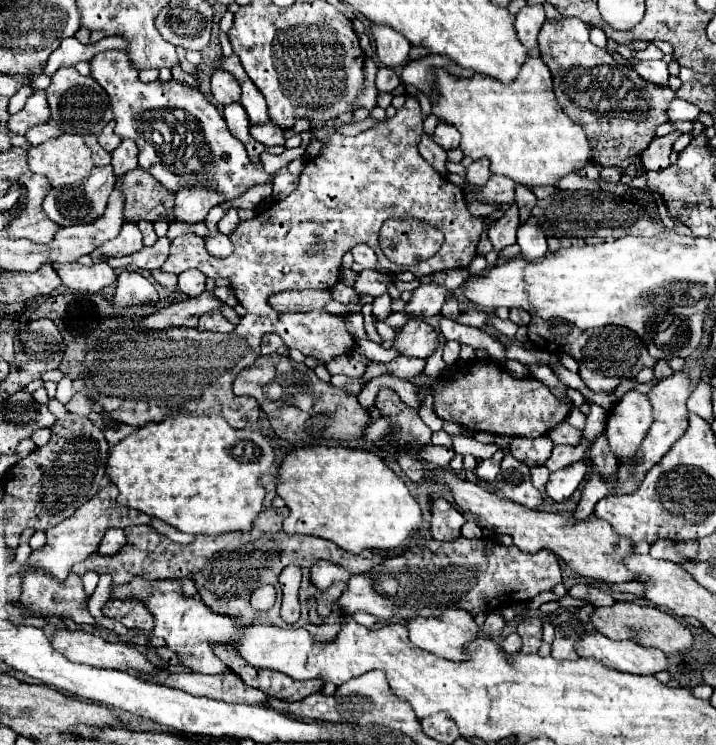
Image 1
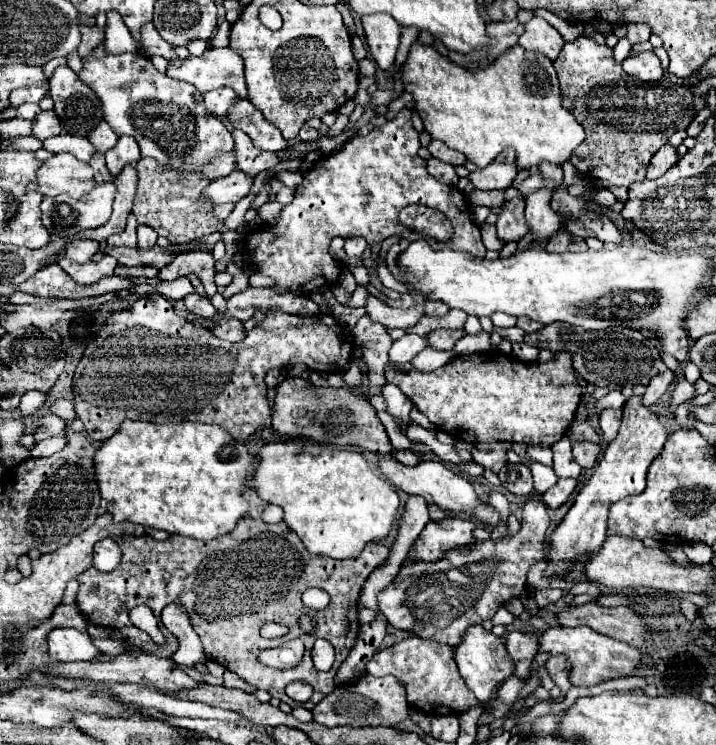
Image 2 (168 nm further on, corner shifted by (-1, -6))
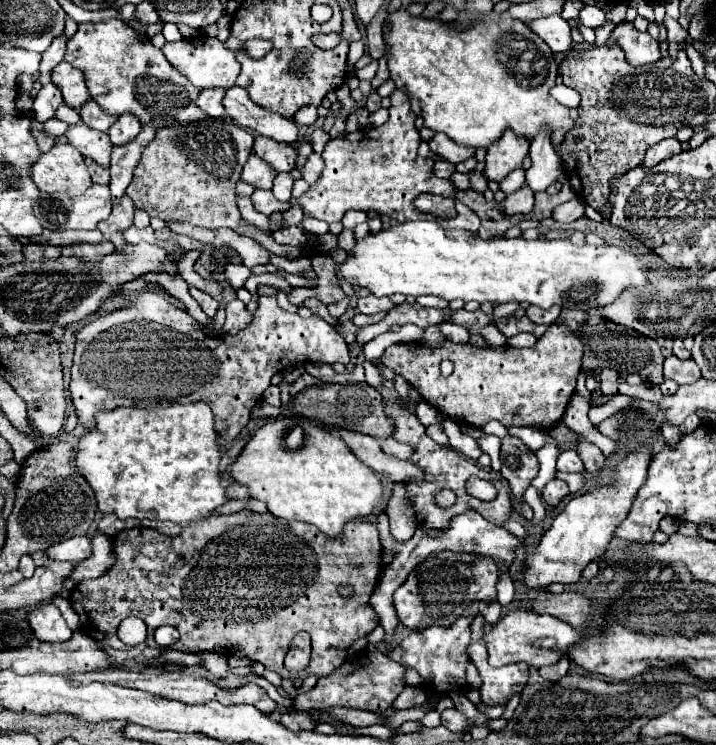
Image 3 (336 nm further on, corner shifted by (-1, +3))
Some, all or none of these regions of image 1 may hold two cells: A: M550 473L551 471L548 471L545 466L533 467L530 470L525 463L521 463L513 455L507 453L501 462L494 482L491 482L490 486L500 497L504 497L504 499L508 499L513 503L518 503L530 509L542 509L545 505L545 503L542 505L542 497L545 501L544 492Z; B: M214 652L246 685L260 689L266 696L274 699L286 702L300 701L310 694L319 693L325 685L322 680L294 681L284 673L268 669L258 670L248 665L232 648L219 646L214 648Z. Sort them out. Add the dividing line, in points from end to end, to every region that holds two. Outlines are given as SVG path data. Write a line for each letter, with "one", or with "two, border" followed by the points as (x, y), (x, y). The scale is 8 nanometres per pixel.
A: two, border (531, 470), (531, 482), (543, 493)
B: one

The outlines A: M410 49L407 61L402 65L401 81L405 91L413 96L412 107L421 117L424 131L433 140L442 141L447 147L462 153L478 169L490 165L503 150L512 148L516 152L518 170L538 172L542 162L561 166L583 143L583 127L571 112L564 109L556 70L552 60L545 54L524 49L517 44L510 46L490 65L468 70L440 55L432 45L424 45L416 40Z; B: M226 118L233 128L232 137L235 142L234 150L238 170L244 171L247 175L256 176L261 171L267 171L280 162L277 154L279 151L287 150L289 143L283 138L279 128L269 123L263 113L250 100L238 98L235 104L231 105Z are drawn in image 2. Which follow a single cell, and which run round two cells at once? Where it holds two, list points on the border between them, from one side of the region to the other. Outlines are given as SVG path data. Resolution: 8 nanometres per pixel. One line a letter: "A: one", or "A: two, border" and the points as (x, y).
A: one
B: two, border (233, 129), (238, 128), (241, 130), (259, 148), (277, 153)

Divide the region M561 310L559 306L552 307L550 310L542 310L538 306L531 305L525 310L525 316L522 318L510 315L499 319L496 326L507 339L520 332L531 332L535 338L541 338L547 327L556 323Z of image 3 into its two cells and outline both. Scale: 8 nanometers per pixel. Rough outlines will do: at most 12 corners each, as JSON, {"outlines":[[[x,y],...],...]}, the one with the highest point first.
{"outlines":[[[531,305],[525,315],[531,322],[546,327],[556,323],[562,308],[550,310]],[[526,315],[501,318],[496,326],[507,339],[520,332],[541,338],[545,325],[531,322]]]}

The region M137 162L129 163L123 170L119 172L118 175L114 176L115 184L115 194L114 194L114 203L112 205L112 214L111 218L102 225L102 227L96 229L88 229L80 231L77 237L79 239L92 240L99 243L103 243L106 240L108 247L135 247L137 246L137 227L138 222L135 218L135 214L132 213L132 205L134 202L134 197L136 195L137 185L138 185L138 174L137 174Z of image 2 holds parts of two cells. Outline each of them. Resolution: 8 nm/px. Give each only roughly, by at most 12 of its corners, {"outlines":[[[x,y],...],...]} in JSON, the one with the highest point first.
{"outlines":[[[137,162],[114,176],[111,218],[79,239],[99,243],[122,233],[138,185]],[[134,213],[122,233],[107,238],[108,247],[137,246],[138,222]]]}

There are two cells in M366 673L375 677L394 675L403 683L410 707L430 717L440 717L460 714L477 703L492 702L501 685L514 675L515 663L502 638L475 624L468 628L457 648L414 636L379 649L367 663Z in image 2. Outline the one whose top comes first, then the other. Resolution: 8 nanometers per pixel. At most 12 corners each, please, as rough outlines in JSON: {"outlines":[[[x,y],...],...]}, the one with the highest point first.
{"outlines":[[[468,628],[454,658],[482,705],[515,673],[504,640]],[[409,637],[373,654],[366,673],[394,675],[430,717],[477,704],[455,647]]]}

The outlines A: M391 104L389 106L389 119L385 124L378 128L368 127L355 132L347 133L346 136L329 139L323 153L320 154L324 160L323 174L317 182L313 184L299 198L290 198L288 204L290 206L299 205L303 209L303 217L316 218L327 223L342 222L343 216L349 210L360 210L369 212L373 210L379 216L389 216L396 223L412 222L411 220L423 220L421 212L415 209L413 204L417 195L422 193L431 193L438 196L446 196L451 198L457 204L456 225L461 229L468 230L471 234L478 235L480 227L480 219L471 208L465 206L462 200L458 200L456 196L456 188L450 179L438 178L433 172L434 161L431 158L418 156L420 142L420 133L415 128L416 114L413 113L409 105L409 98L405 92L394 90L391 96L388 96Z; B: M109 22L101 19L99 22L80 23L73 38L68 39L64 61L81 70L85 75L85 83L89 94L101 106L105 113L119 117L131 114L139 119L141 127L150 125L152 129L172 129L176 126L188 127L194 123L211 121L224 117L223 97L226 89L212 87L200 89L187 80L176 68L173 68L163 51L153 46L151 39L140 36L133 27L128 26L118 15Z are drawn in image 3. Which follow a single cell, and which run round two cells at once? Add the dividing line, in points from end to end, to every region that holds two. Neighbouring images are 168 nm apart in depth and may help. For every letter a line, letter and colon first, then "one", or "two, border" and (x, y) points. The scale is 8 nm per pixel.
A: one
B: two, border (200, 89), (195, 102), (212, 118)

